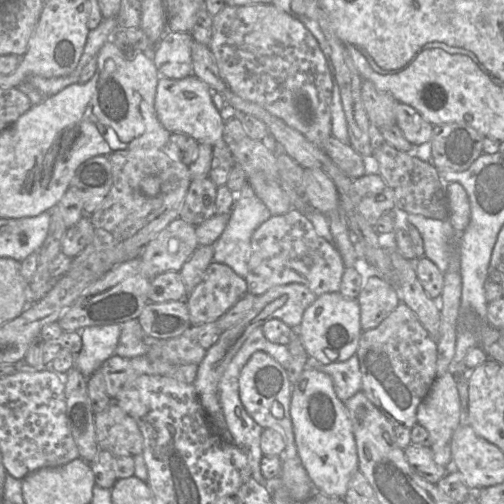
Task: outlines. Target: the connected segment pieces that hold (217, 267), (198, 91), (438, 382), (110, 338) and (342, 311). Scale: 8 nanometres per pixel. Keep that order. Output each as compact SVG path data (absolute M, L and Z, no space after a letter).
M211 262L201 282L184 300L187 303L192 325L216 321L247 292L245 278L237 275L226 264Z
M191 74L183 79L160 77L155 96L156 115L170 133L184 133L199 144L215 146L223 140L225 121L212 99L212 91L206 83Z
M451 371L438 376L432 384L417 408L417 423L423 426L430 435L430 448L435 462L443 467L450 466L452 436L461 424L461 401L457 389L457 378Z
M120 324L96 325L81 331L82 348L75 355L74 367L85 378L97 371L105 360L115 354L120 333Z
M339 291L317 296L304 311L302 321L296 330L308 356L322 364L348 360L357 352L362 331L357 300L344 297Z

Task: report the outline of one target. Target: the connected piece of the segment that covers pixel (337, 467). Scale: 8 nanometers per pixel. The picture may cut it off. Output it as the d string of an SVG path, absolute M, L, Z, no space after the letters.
M304 368L292 386L290 416L298 455L315 490L328 496L344 498L353 474L359 470L357 447L346 407L337 397L328 374L314 368Z

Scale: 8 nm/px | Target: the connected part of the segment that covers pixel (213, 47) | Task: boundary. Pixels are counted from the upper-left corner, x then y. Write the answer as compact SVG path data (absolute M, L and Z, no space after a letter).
M272 3L225 5L212 17L212 38L207 46L213 53L220 76L229 89L241 98L264 107L324 149L324 142L332 133L332 79L317 40L299 20Z

